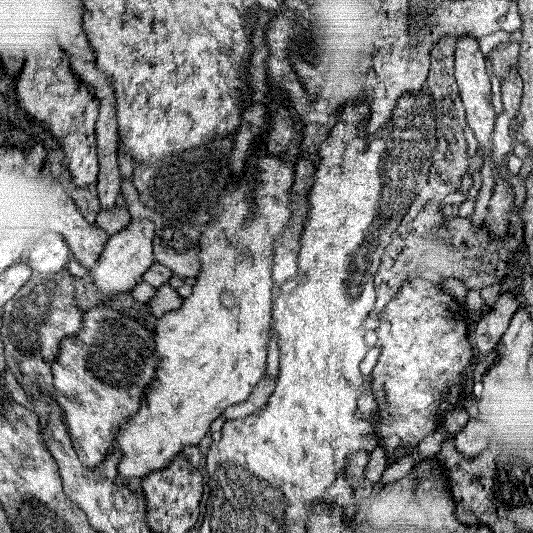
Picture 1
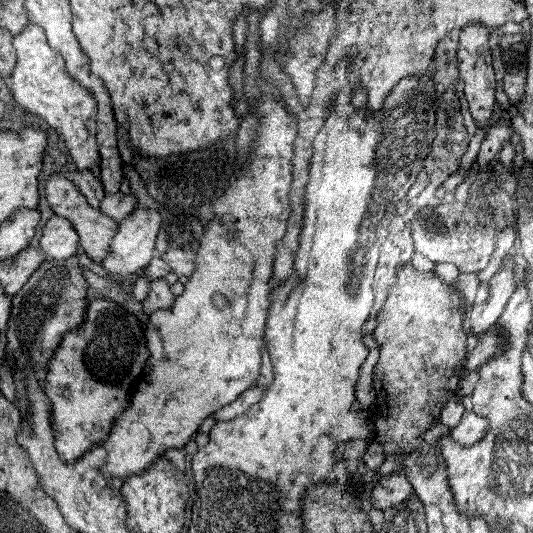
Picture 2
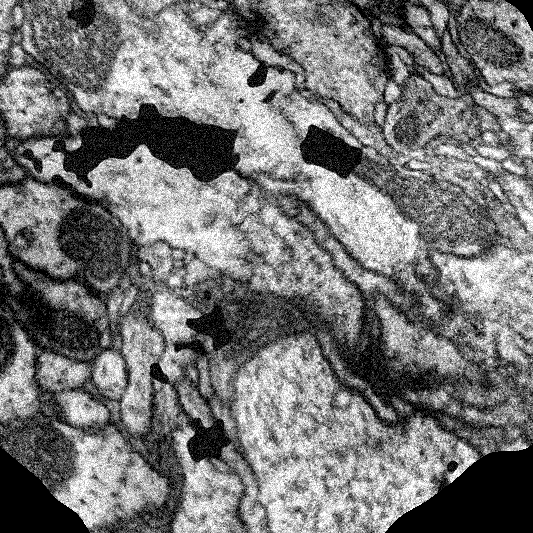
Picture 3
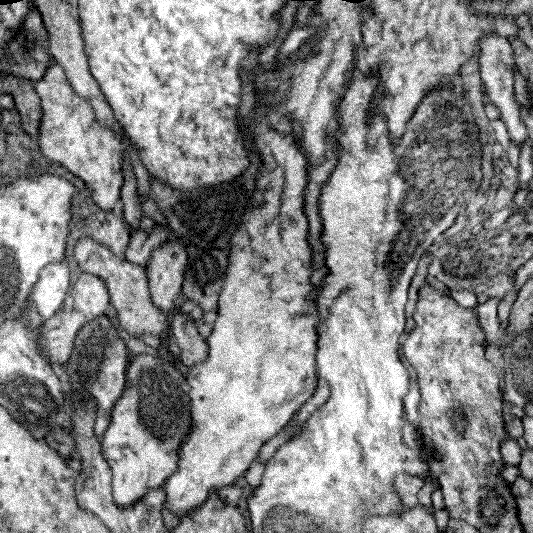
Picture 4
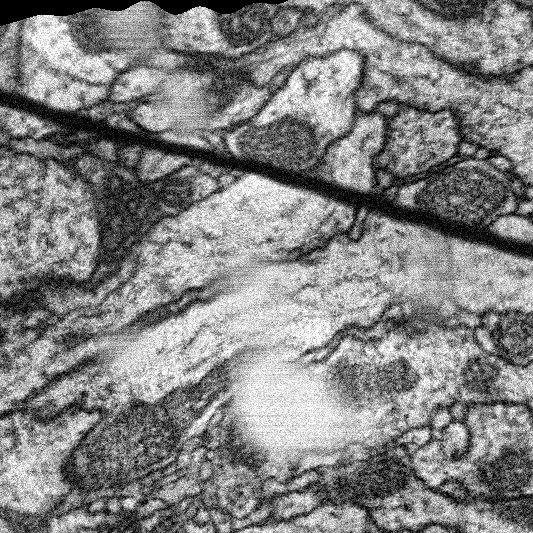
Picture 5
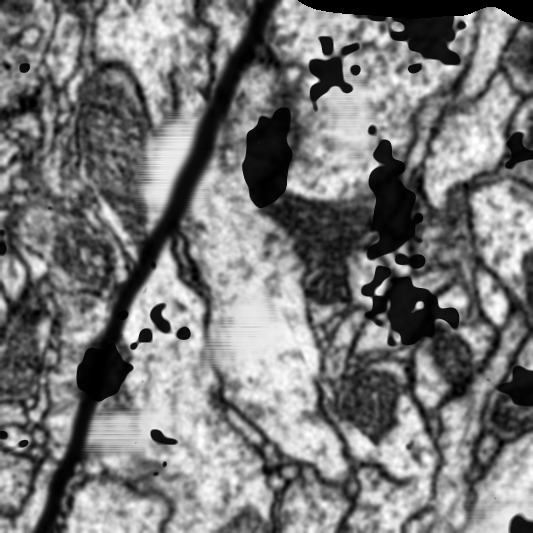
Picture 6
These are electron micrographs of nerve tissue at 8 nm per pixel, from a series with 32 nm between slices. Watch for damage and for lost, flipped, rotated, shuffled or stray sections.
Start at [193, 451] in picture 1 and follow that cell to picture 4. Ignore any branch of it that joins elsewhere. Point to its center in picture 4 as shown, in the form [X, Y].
[232, 493]

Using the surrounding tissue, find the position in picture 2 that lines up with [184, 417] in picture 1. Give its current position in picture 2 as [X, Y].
[168, 420]

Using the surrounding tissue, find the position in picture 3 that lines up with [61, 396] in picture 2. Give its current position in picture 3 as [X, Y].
[19, 236]

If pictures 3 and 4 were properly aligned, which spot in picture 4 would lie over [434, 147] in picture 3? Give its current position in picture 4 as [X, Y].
[484, 232]

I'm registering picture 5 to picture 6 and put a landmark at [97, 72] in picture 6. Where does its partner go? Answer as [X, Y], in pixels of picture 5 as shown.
[70, 491]

